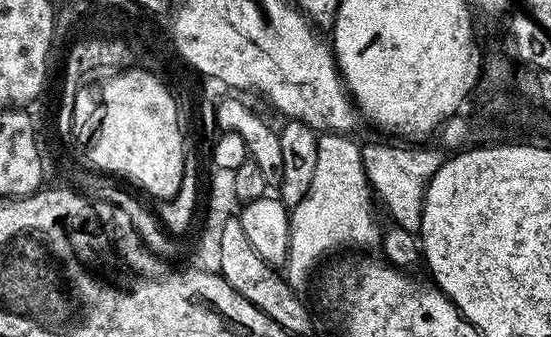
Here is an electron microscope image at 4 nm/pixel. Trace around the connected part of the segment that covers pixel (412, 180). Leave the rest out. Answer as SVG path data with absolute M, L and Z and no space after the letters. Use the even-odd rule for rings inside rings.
M366 142L360 147L362 152L362 166L366 170L366 178L372 186L372 191L376 194L376 197L381 198L385 204L391 220L394 225L401 228L405 228L406 231L411 233L418 233L420 228L420 220L423 215L423 196L427 188L429 180L436 174L437 168L446 161L446 155L442 149L435 148L421 148L419 144L399 144L403 146L397 146L395 144L389 144L387 142Z

